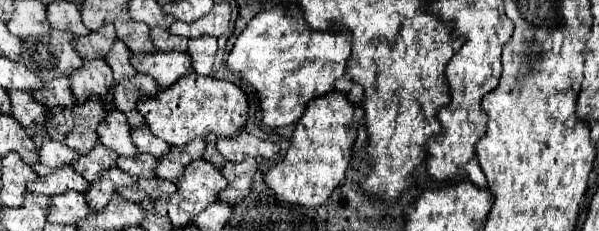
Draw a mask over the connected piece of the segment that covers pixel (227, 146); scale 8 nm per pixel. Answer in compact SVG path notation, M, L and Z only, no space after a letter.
M240 130L236 136L230 136L230 138L218 138L216 148L226 160L232 160L232 162L242 162L246 156L272 158L278 154L278 144L264 142L248 134L246 130Z

